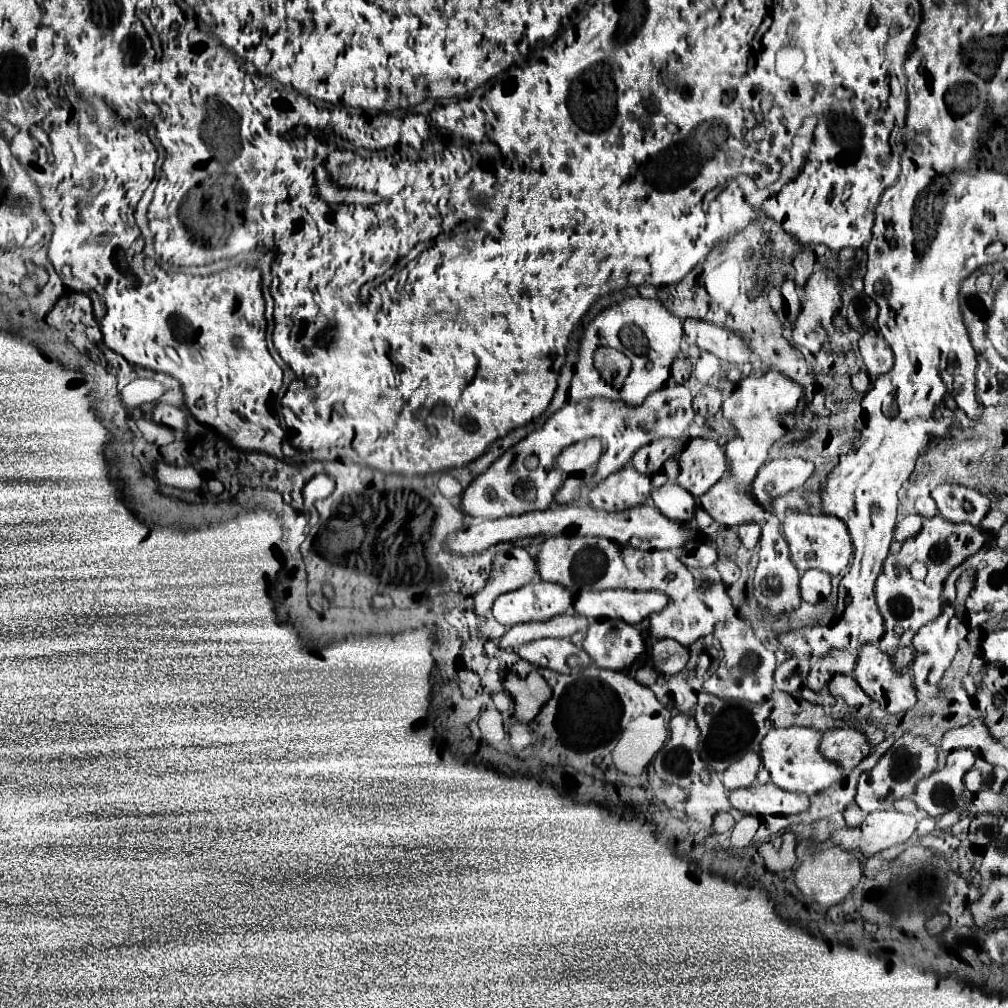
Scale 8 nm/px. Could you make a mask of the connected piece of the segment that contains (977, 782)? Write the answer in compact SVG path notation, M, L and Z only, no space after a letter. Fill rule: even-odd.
M971 768L964 776L964 786L972 794L977 794L985 784L987 784L986 776L975 768Z

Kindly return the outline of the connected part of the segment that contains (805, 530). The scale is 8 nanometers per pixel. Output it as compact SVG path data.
M787 512L783 524L783 536L789 544L789 556L793 564L805 572L811 568L819 568L831 576L839 576L851 562L853 546L847 532L847 526L837 516L813 516L807 512Z

